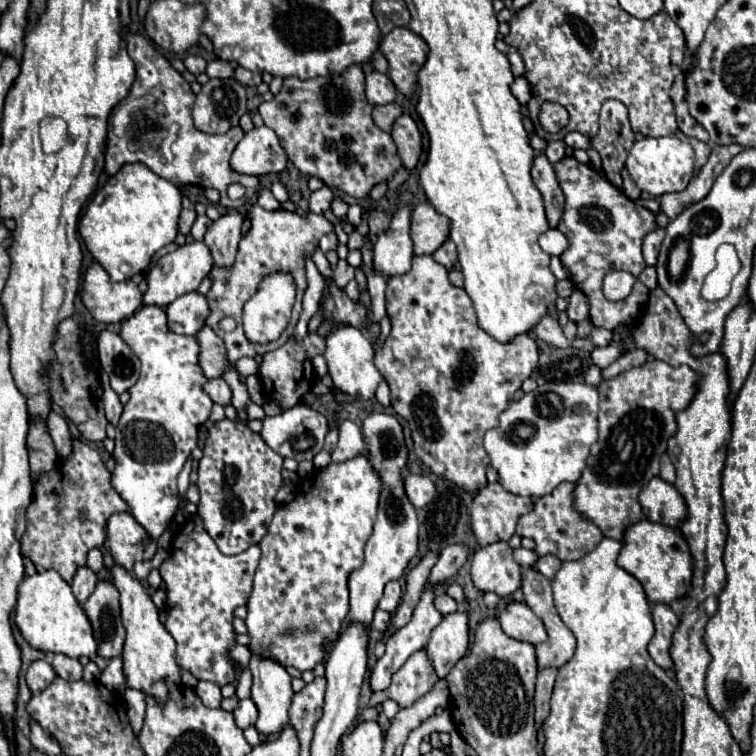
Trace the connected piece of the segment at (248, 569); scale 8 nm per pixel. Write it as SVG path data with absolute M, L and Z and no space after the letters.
M188 516L186 522L182 524L180 532L176 534L172 542L172 554L170 558L160 566L160 576L166 584L166 594L168 594L168 618L166 618L166 630L172 634L172 638L178 644L178 654L176 662L182 670L190 672L198 680L210 680L218 686L226 686L234 682L236 678L236 664L230 658L230 648L236 644L236 632L232 628L234 620L234 608L240 604L246 604L250 592L252 592L252 576L256 572L260 560L260 548L250 546L248 550L240 554L226 556L218 550L216 542L210 538L206 532L200 516Z

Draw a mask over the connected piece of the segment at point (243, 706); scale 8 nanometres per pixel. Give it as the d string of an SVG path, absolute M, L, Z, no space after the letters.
M246 698L246 700L240 700L240 704L236 706L234 710L234 718L236 718L236 724L244 730L248 726L252 726L258 718L258 708L254 704L252 698Z

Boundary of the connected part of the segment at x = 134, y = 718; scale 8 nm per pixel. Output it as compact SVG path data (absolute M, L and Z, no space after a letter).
M128 688L124 692L124 702L126 702L126 710L128 710L128 718L130 724L134 728L134 732L138 734L142 728L142 720L144 720L144 712L146 712L146 696L138 690Z

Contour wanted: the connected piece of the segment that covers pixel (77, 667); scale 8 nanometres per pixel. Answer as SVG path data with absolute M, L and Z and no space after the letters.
M54 654L52 666L56 674L64 680L80 680L82 678L82 664L76 658L68 658L64 654Z

